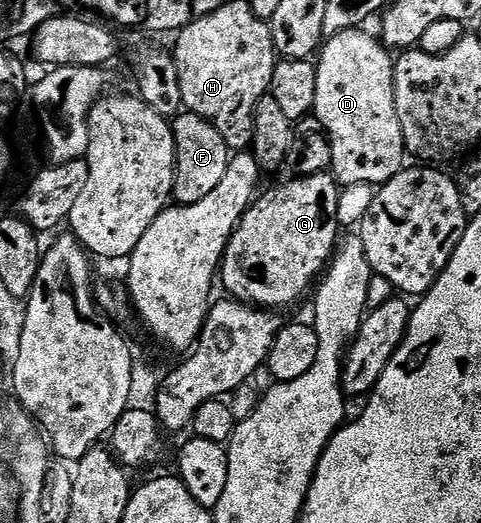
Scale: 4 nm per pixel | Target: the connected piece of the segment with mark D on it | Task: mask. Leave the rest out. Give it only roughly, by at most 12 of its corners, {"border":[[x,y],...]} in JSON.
{"border":[[325,39],[312,114],[343,187],[404,169],[391,51]]}

